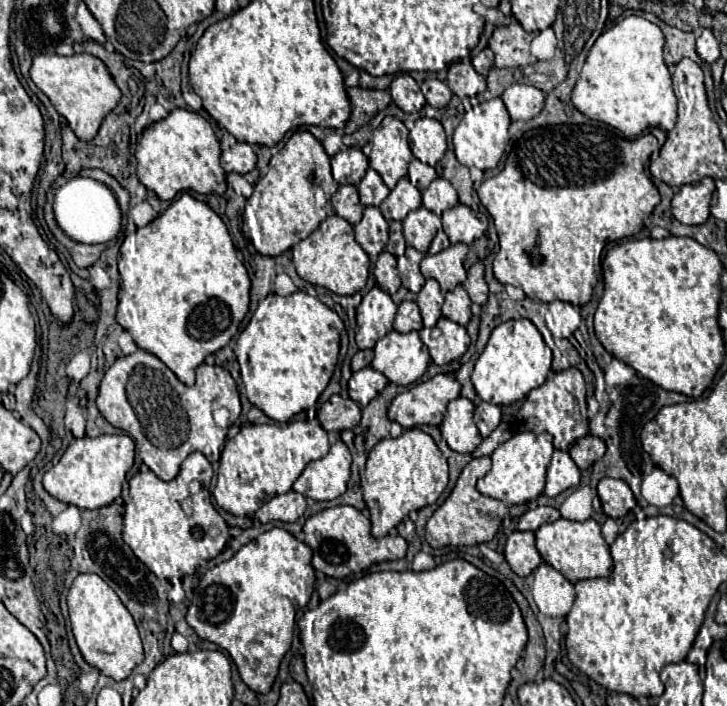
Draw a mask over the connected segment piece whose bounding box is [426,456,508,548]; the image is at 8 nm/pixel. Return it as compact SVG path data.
M474 458L460 474L452 494L444 500L444 504L432 514L432 518L426 522L426 542L432 548L442 548L442 546L474 546L474 544L484 544L494 538L498 532L502 520L508 516L508 506L500 500L482 496L476 490L478 478L482 478L490 470L490 458Z

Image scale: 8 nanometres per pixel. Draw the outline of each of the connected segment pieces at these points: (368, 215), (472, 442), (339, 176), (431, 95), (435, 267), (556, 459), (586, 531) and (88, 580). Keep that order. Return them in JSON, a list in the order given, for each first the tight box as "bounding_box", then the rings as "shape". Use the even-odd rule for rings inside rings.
[{"bounding_box":[354,206,388,254],"shape":[[[368,206],[364,208],[362,220],[354,226],[354,234],[356,242],[364,248],[366,254],[380,254],[388,242],[388,222],[378,208]]]},{"bounding_box":[440,398,482,454],"shape":[[[456,398],[448,404],[448,412],[440,426],[442,438],[454,452],[470,454],[480,442],[482,436],[474,422],[474,404],[468,398]]]},{"bounding_box":[332,148,368,184],"shape":[[[354,148],[342,150],[336,156],[332,156],[332,174],[338,184],[358,184],[366,170],[368,170],[368,158]]]},{"bounding_box":[422,80,452,108],"shape":[[[424,80],[422,82],[422,94],[426,96],[426,102],[432,106],[432,108],[446,108],[450,98],[452,98],[452,90],[448,88],[446,82],[440,82],[440,80]]]},{"bounding_box":[420,244,466,292],"shape":[[[452,244],[448,250],[442,250],[440,254],[426,254],[420,262],[420,270],[424,278],[434,278],[440,284],[442,292],[452,292],[466,278],[466,252],[466,244]]]},{"bounding_box":[546,450,580,496],"shape":[[[554,450],[552,454],[552,462],[548,466],[548,474],[546,474],[546,496],[558,496],[560,492],[578,486],[580,482],[580,470],[574,464],[574,460],[570,458],[568,452],[564,450]]]},{"bounding_box":[536,518,612,582],"shape":[[[558,518],[556,522],[540,526],[536,530],[536,550],[540,552],[542,560],[556,568],[568,582],[578,582],[586,578],[604,578],[612,574],[612,556],[608,544],[600,534],[600,526],[590,518],[586,522],[574,522]]]},{"bounding_box":[66,574,144,680],"shape":[[[78,574],[68,590],[66,600],[72,632],[84,660],[114,680],[126,680],[144,660],[144,652],[134,618],[120,598],[116,598],[116,592],[98,574]]]}]

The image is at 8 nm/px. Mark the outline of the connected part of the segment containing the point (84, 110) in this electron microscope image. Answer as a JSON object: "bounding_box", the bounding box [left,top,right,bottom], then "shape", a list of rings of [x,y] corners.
{"bounding_box":[30,52,120,140],"shape":[[[84,52],[74,56],[38,54],[32,60],[30,78],[50,98],[52,106],[68,120],[68,126],[80,140],[92,140],[98,134],[104,116],[120,100],[120,90],[114,84],[106,66],[98,58]]]}

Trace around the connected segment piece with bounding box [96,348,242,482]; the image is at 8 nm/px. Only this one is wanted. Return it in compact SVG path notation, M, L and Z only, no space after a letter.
M140 348L130 356L118 358L106 370L96 406L112 426L128 432L136 442L136 452L142 462L166 482L176 478L180 464L188 454L202 452L204 456L210 456L216 446L218 450L222 448L222 430L214 422L214 410L230 410L232 422L232 418L240 416L242 409L236 382L226 368L200 364L196 384L184 386L162 360Z

